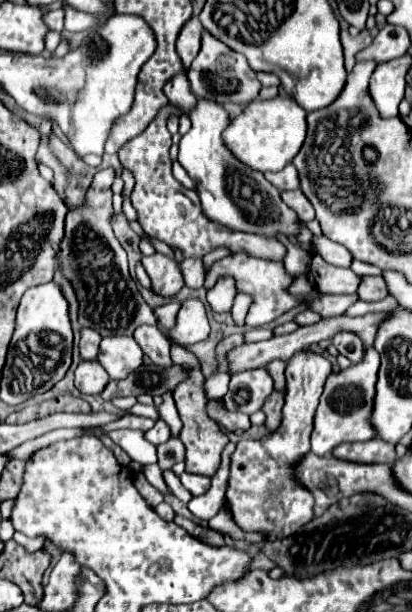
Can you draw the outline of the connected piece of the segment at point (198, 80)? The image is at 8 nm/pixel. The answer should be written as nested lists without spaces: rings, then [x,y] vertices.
[[[207,31],[201,39],[201,51],[193,59],[191,67],[187,69],[187,79],[191,83],[193,93],[199,99],[209,99],[217,103],[251,103],[259,97],[261,83],[255,79],[255,71],[247,65],[245,57],[241,53],[235,53],[227,45],[223,45],[219,39],[211,37]]]

